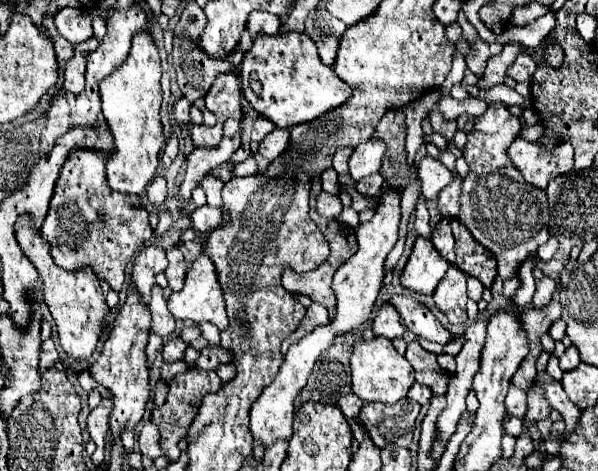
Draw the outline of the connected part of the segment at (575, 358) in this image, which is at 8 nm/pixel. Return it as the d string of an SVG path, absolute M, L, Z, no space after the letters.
M571 346L571 348L567 348L565 354L559 358L559 368L561 368L563 372L569 372L569 370L577 368L579 362L581 362L581 360L579 360L579 352L575 352L575 348Z

